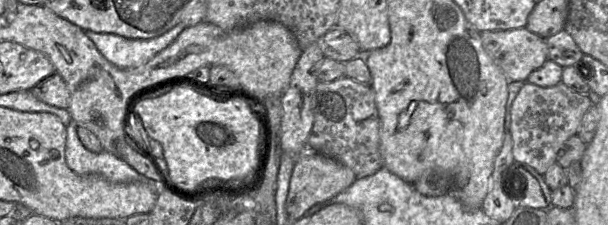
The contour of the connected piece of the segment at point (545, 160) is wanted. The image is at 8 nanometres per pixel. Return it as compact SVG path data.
M561 82L553 87L524 83L511 108L514 162L525 163L544 175L557 163L557 153L563 143L577 135L581 120L592 105L588 95L579 94Z

